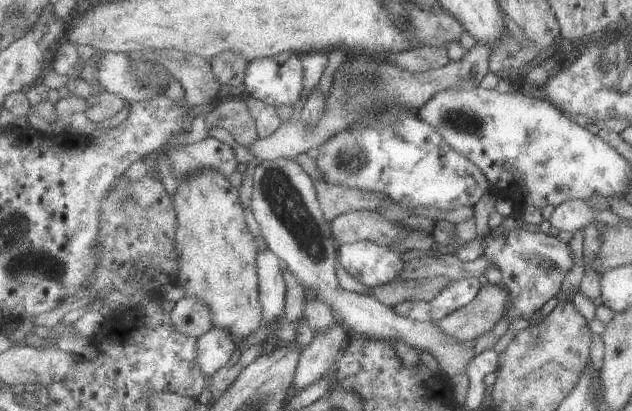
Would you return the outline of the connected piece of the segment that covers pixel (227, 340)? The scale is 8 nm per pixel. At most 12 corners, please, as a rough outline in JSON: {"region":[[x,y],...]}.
{"region":[[221,327],[195,338],[195,365],[205,378],[229,365],[237,346]]}

